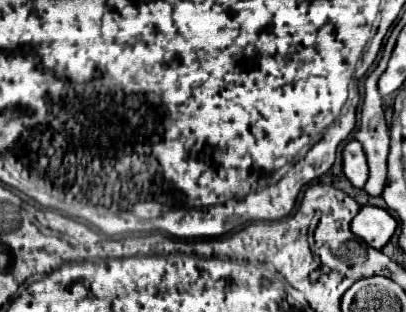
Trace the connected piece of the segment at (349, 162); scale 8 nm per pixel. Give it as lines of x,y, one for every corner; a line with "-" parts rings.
349,141
343,151
343,171
355,187
363,187
367,181
367,157
359,141

